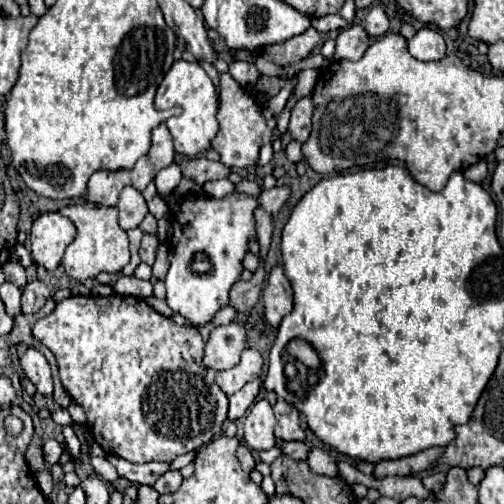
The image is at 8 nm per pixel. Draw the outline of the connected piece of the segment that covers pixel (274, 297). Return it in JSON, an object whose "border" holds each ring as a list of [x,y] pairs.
{"border":[[[274,266],[262,290],[264,318],[270,326],[278,326],[286,314],[292,312],[292,286],[284,276],[282,266]]]}

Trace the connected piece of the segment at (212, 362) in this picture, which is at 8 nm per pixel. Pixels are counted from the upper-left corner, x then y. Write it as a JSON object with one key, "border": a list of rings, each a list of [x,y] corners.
{"border":[[[238,322],[214,328],[210,340],[206,342],[204,366],[214,370],[228,370],[236,366],[240,362],[244,342],[246,342],[246,330]]]}

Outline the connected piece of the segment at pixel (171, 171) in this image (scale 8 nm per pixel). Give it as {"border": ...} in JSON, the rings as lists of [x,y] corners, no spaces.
{"border":[[[170,164],[166,166],[164,170],[160,170],[154,178],[156,182],[156,188],[158,188],[158,194],[160,196],[166,196],[166,194],[172,194],[174,188],[180,184],[182,180],[182,174],[180,174],[180,168],[176,164]]]}

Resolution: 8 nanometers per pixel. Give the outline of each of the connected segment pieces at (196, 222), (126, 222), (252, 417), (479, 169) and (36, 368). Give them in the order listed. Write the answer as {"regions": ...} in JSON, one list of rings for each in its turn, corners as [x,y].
{"regions":[[[[228,194],[222,200],[192,196],[184,200],[182,214],[172,220],[174,258],[166,274],[166,302],[194,326],[204,326],[228,304],[228,292],[242,274],[248,240],[256,238],[254,208],[258,200],[248,194]]],[[[126,186],[120,192],[120,200],[118,200],[116,208],[120,212],[120,226],[124,230],[136,228],[144,220],[144,216],[148,214],[148,206],[146,206],[144,196],[132,186]]],[[[258,400],[256,404],[252,404],[244,420],[246,446],[252,448],[254,452],[272,448],[276,444],[274,426],[276,426],[276,420],[274,420],[272,406],[268,404],[268,400]]],[[[480,160],[478,164],[474,164],[474,166],[470,166],[470,168],[464,170],[464,176],[468,180],[472,180],[472,182],[482,182],[486,178],[486,174],[488,174],[488,168],[486,168],[484,160]]],[[[28,348],[24,356],[20,358],[20,366],[26,374],[26,378],[36,386],[36,390],[44,396],[52,396],[52,372],[46,356],[34,348]]]]}

